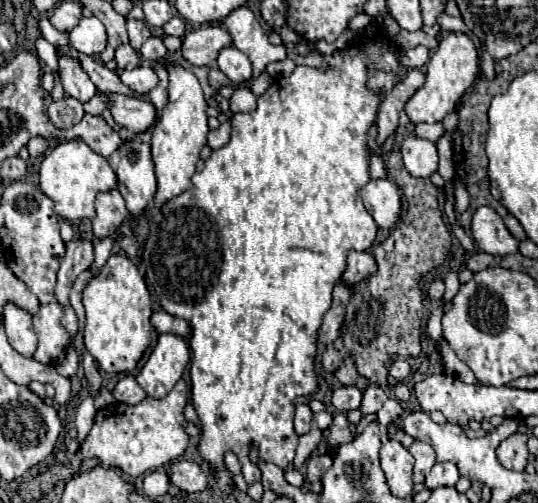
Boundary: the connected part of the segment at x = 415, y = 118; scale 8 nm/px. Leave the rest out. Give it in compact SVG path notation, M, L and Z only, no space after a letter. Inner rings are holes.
M446 32L440 46L432 52L428 64L426 64L426 82L420 90L416 90L410 100L406 102L406 114L412 120L412 124L418 122L440 122L446 114L454 112L458 100L462 94L472 88L476 76L480 74L478 64L478 52L474 42L462 34L462 32Z

